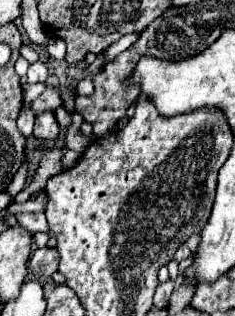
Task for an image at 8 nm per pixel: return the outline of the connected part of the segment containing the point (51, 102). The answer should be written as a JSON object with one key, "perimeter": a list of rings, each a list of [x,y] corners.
{"perimeter":[[[46,88],[34,102],[32,102],[32,110],[34,112],[44,112],[44,110],[56,110],[62,104],[60,94],[56,88]]]}

